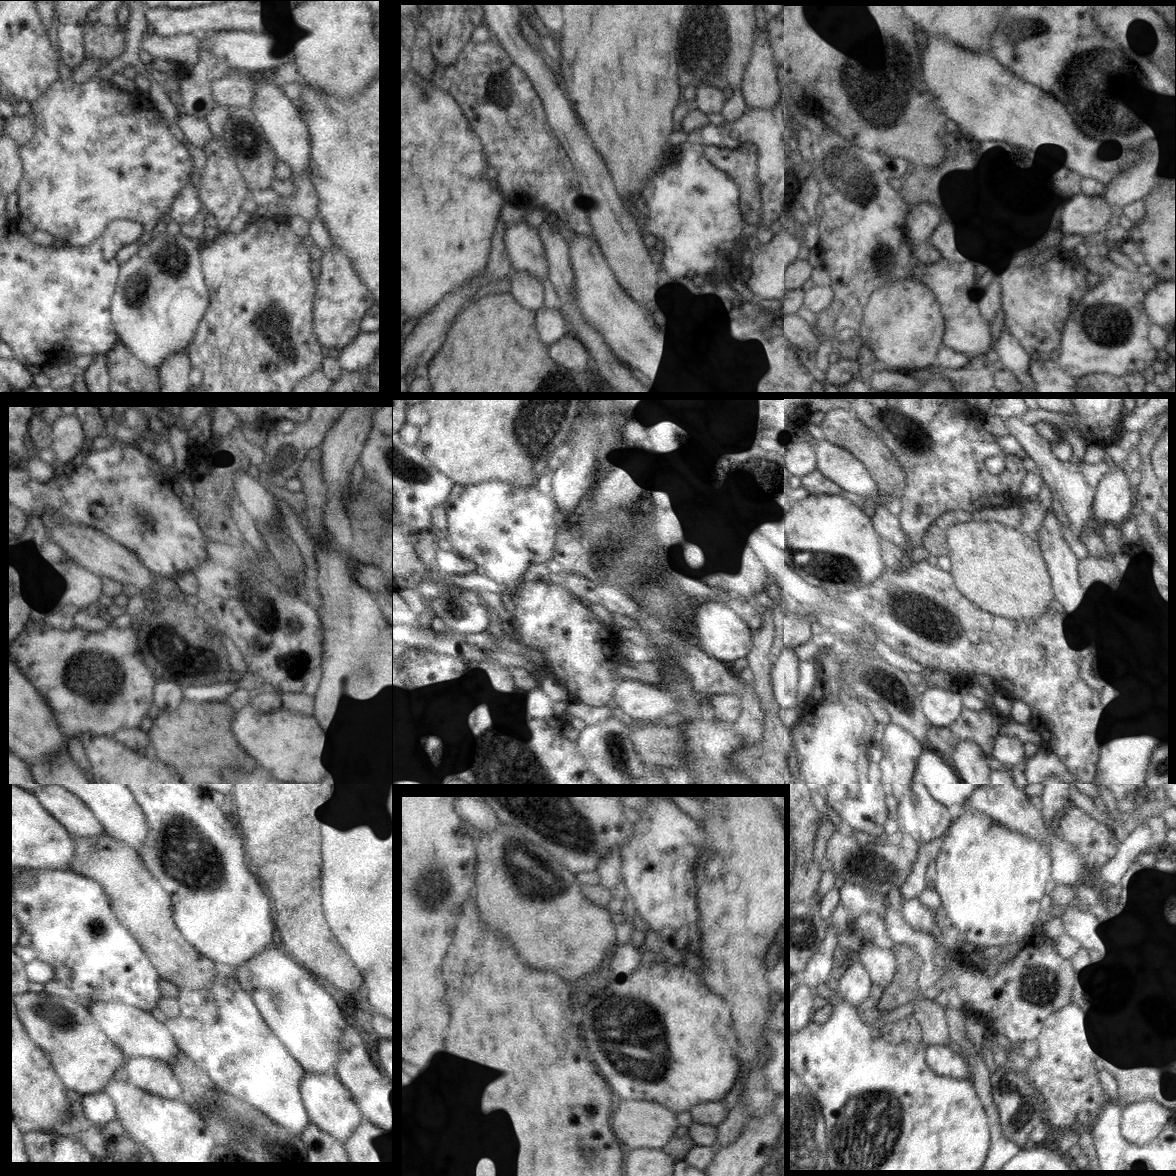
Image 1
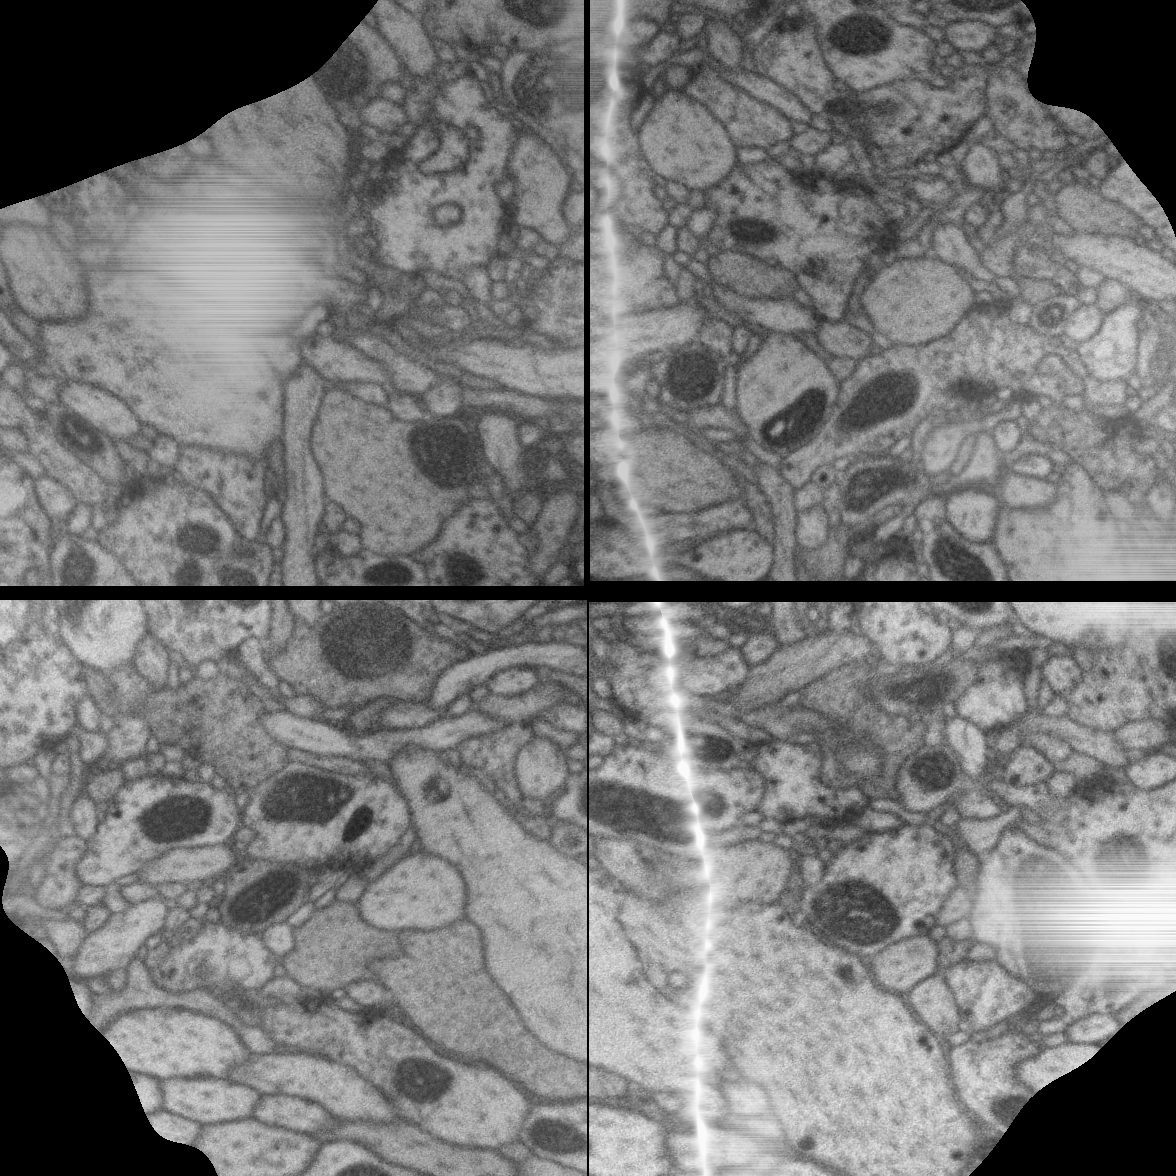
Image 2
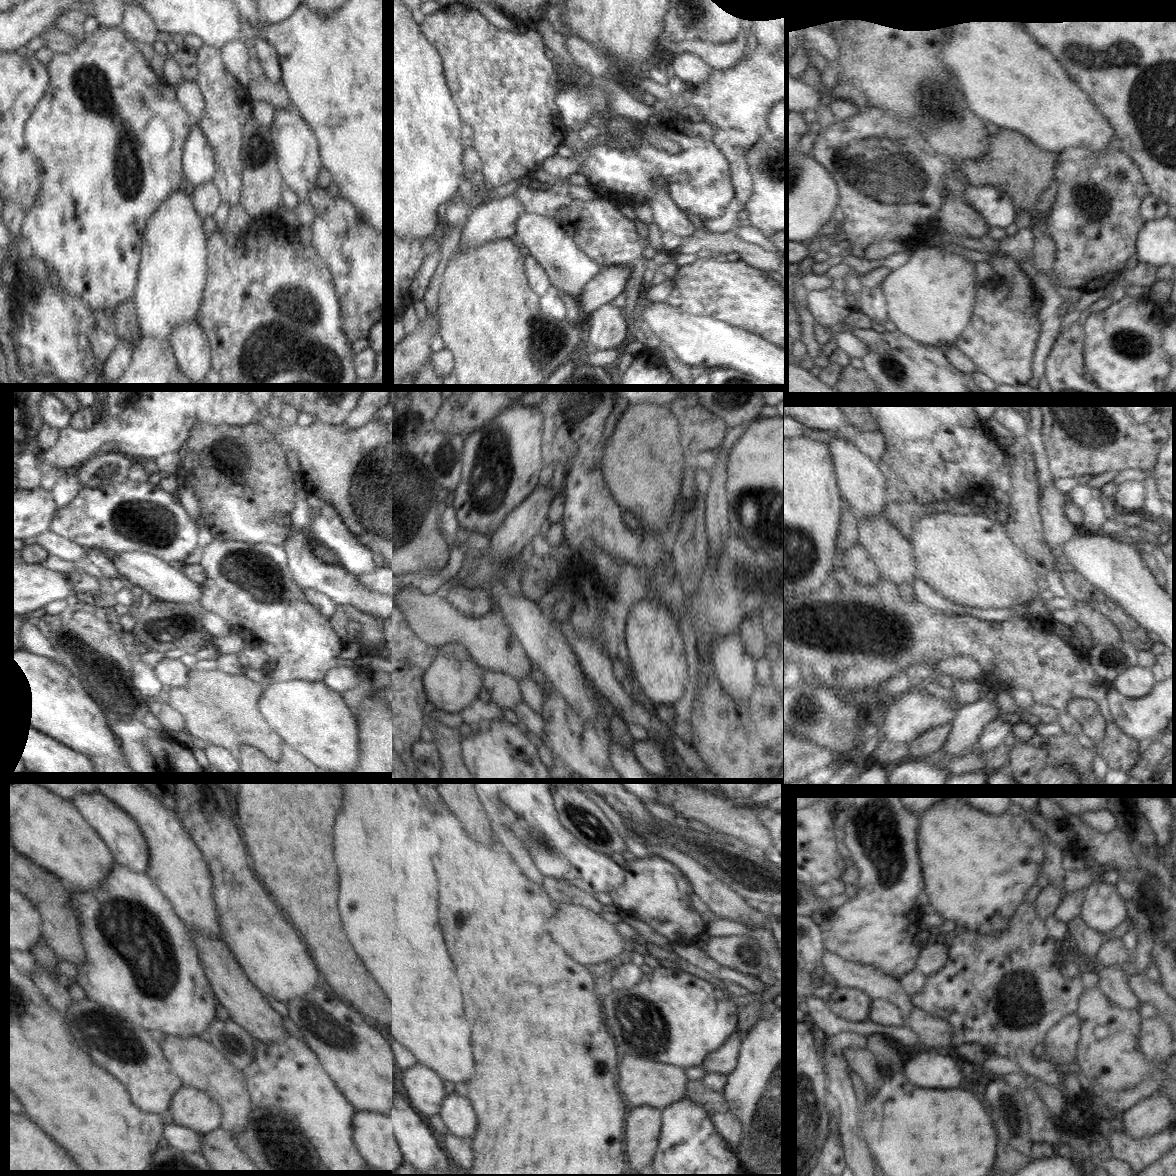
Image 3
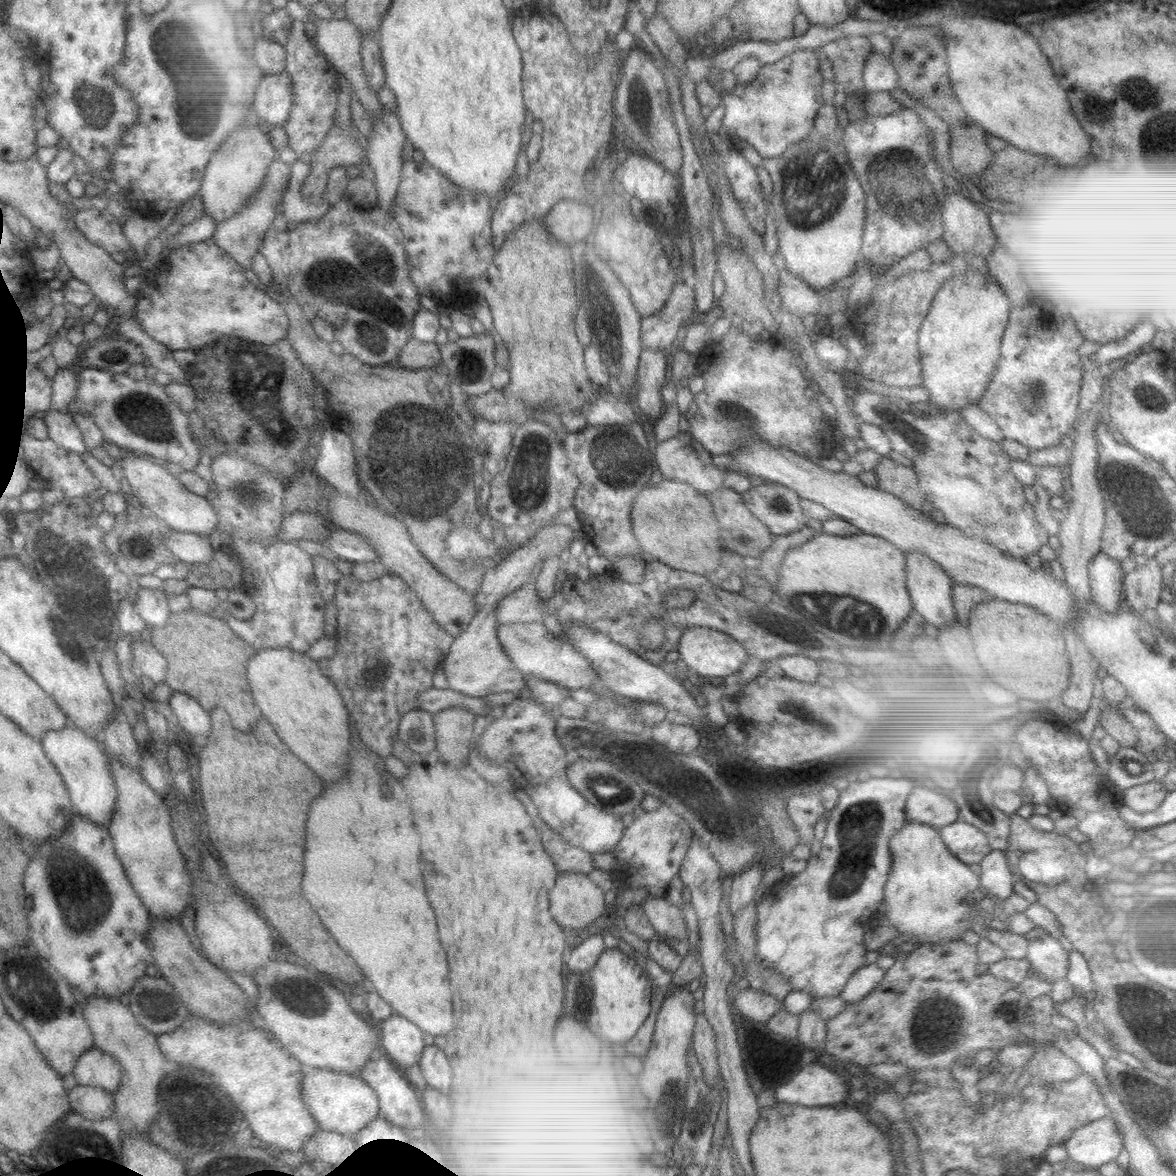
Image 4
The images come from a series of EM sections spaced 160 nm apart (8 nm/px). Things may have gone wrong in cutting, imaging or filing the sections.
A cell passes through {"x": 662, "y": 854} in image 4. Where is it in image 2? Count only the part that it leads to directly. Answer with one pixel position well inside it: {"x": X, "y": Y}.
{"x": 793, "y": 792}

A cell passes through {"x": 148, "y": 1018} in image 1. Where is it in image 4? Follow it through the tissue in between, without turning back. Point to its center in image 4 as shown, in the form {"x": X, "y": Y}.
{"x": 114, "y": 1030}

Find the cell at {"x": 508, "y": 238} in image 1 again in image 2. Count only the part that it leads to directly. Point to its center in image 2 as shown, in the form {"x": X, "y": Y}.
{"x": 334, "y": 361}

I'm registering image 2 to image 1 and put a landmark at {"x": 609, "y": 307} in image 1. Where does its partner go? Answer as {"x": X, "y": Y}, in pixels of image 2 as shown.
{"x": 432, "y": 353}

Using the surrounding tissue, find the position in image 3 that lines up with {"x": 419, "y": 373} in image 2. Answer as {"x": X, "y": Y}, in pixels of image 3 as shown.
{"x": 577, "y": 271}

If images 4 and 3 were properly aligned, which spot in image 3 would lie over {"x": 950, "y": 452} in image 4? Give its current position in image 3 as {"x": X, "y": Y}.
{"x": 913, "y": 369}

